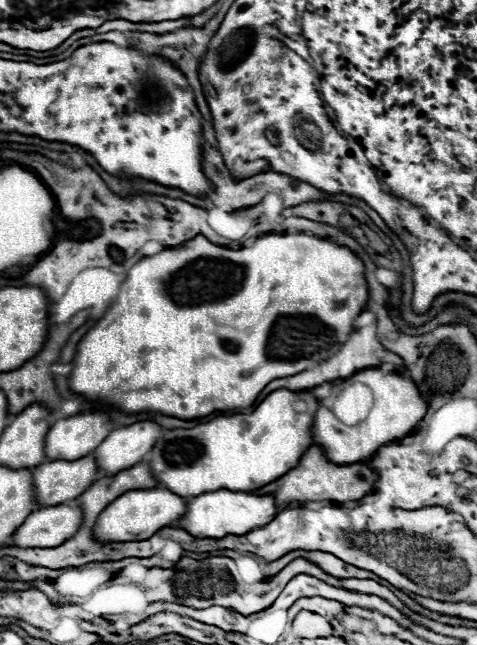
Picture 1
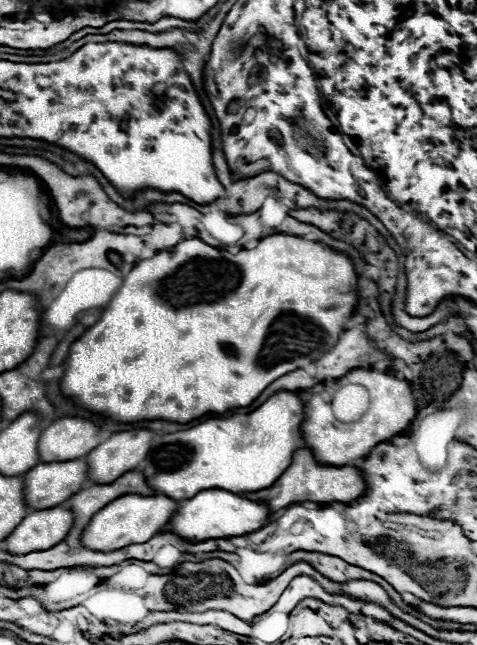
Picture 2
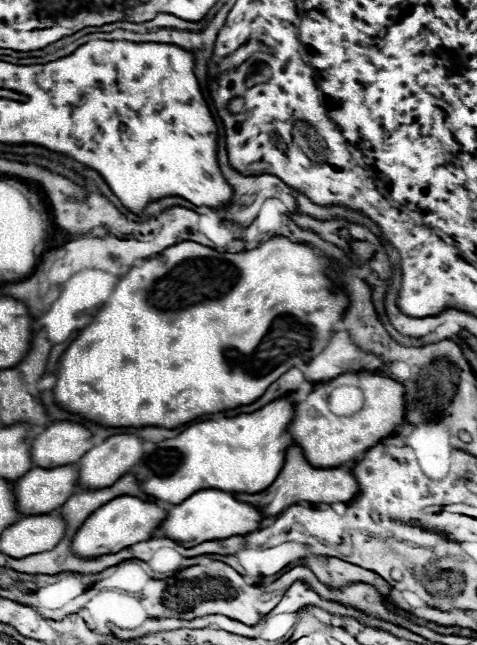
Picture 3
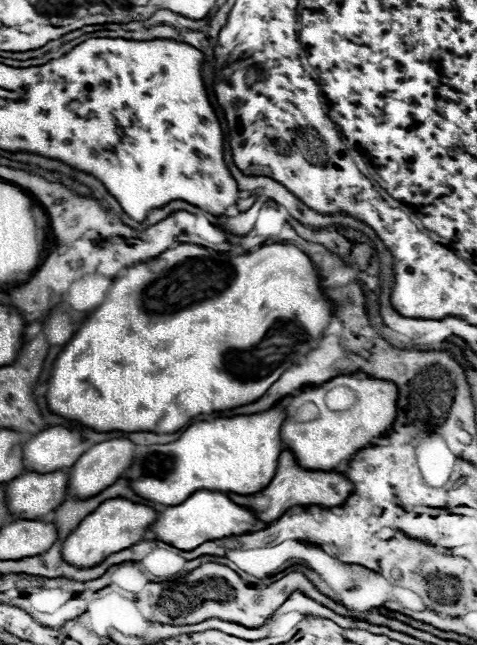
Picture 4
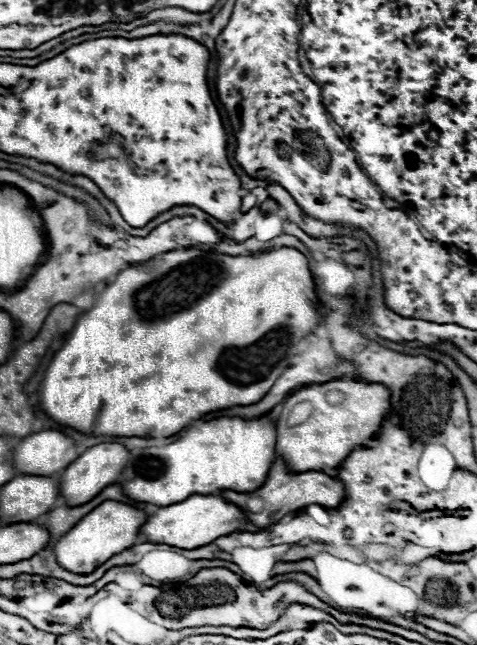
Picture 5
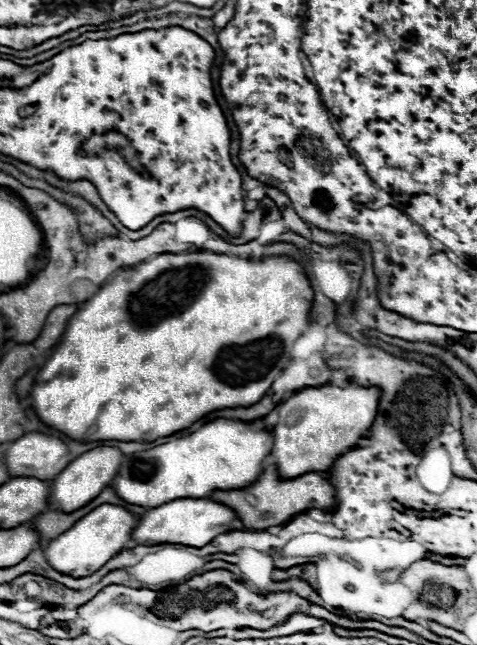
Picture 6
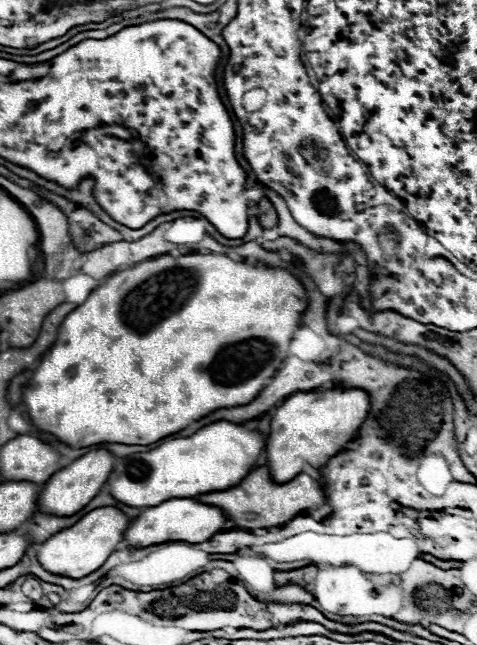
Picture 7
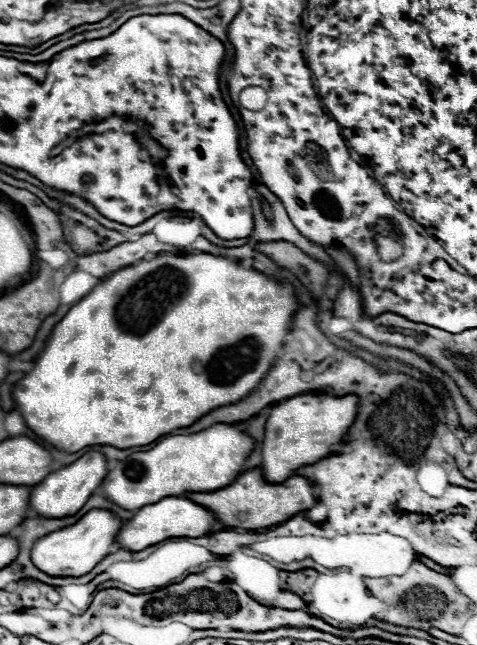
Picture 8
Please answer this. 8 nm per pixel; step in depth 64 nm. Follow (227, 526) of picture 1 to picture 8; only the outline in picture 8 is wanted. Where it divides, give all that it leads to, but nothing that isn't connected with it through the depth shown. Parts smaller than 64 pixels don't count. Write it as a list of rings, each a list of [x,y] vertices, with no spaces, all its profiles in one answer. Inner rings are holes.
[[[164,498],[156,504],[148,504],[140,508],[132,520],[126,520],[116,536],[116,542],[126,550],[138,552],[168,538],[202,538],[212,534],[218,528],[222,528],[222,524],[208,508],[188,498]]]

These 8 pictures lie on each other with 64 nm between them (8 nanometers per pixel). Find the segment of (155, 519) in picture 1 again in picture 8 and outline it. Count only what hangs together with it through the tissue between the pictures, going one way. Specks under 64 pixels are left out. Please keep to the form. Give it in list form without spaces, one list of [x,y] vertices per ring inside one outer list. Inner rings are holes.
[[[96,508],[84,514],[74,526],[60,528],[40,538],[32,548],[32,562],[50,576],[76,576],[76,578],[84,576],[96,564],[100,564],[104,556],[110,554],[110,546],[116,542],[120,528],[122,528],[122,520],[114,512]]]

